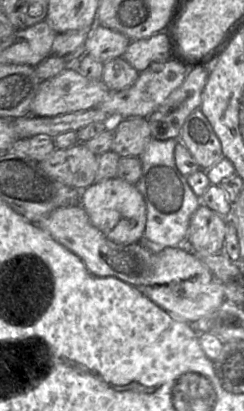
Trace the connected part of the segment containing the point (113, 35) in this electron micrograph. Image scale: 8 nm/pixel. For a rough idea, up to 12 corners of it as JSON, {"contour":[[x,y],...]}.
{"contour":[[97,24],[85,53],[104,64],[122,57],[124,34]]}

